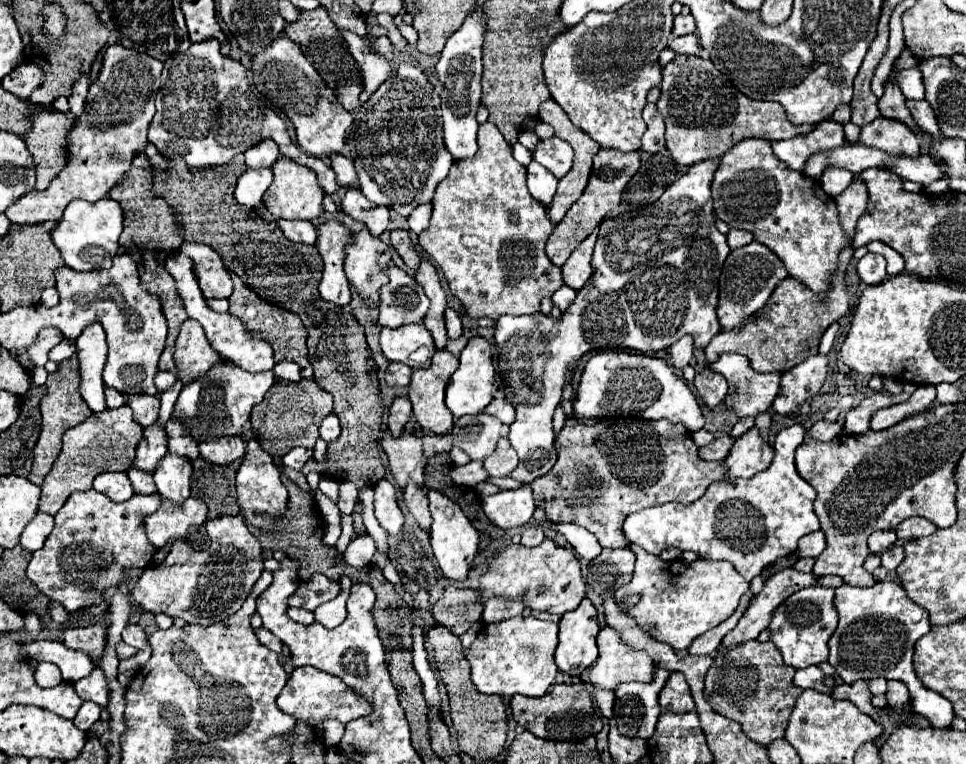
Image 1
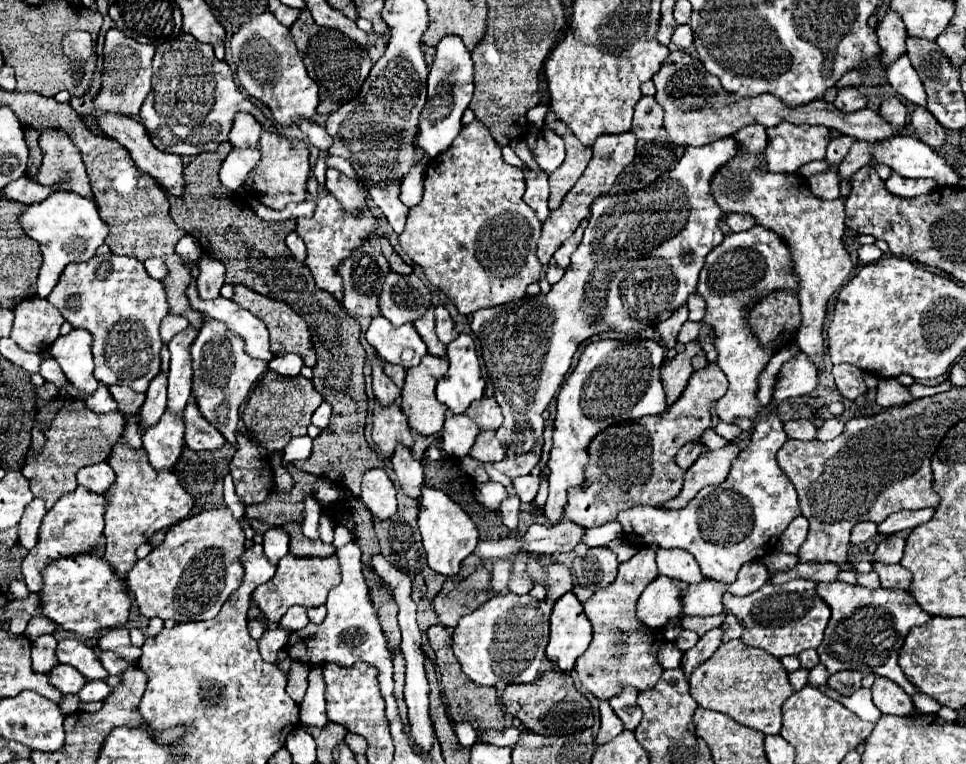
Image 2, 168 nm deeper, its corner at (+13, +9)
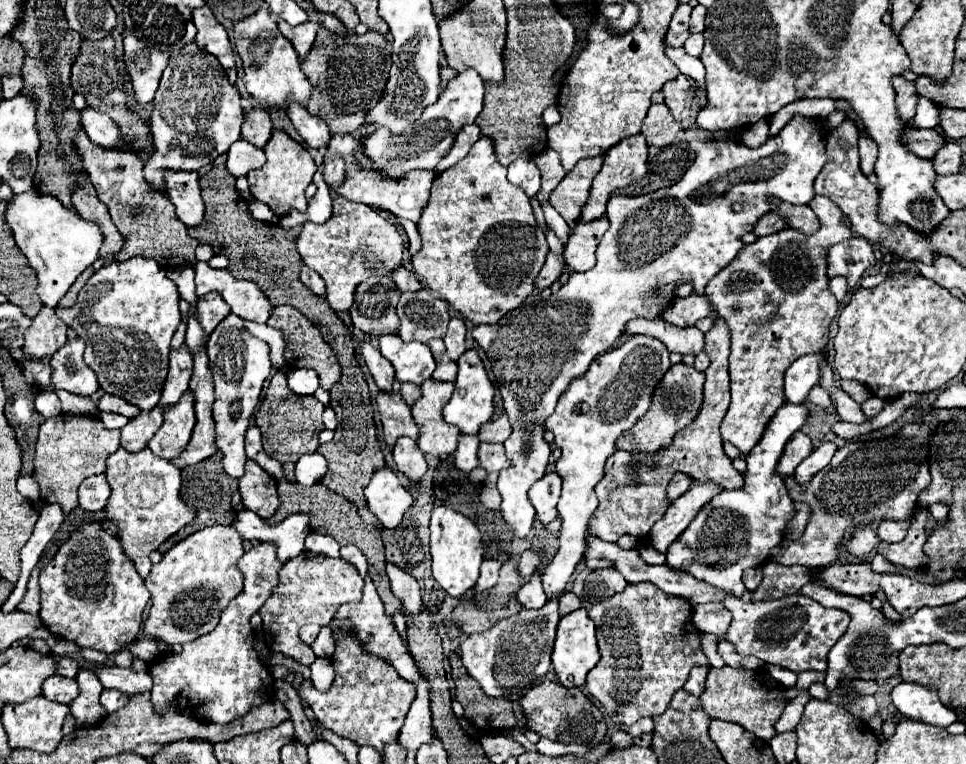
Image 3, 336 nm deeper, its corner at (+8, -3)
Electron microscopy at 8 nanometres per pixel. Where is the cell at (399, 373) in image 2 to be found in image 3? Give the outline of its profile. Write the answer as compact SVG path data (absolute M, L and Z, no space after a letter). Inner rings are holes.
M405 382L405 384L401 384L401 396L405 398L405 402L407 402L409 406L413 406L415 400L421 398L421 388L419 388L417 384L409 384L409 382Z

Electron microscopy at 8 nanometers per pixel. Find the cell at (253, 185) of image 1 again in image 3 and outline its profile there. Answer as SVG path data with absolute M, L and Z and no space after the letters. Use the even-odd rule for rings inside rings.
M241 138L231 144L227 154L229 154L229 158L227 158L227 170L235 178L245 176L249 170L261 168L267 162L267 158L263 154L263 148L257 148L251 142L241 140Z

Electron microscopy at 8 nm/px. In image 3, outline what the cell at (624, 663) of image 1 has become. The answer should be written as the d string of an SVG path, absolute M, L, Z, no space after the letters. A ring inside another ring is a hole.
M627 584L627 588L621 594L595 604L589 610L589 618L597 626L601 660L597 668L593 668L587 674L585 686L589 694L603 704L603 708L607 710L609 718L615 724L631 726L639 718L645 718L645 716L653 718L663 714L673 694L681 690L683 684L687 682L691 668L711 666L701 646L701 632L695 628L691 620L691 606L681 598L667 596L655 584Z

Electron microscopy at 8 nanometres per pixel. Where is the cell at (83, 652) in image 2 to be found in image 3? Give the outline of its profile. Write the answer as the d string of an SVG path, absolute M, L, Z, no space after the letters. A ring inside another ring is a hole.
M97 668L97 676L103 682L103 688L115 688L125 694L141 694L153 688L153 678L149 672L135 672L125 668Z

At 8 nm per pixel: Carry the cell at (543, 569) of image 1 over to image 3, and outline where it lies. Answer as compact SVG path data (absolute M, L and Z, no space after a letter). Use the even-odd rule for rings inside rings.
M565 592L561 598L559 598L559 612L561 616L567 616L571 612L575 612L577 608L581 608L583 602L573 594L573 592Z

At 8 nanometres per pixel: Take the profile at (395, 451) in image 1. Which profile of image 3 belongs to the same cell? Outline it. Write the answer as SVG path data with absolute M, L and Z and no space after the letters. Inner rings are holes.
M379 392L377 408L381 414L383 438L389 446L393 446L401 436L419 436L419 428L411 416L411 408L405 404L399 392Z

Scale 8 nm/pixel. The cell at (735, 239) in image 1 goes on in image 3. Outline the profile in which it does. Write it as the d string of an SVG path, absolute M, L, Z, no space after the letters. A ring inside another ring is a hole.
M767 212L759 222L757 222L757 228L753 230L753 234L757 236L767 236L767 234L775 234L779 230L785 230L787 228L787 220L775 212Z

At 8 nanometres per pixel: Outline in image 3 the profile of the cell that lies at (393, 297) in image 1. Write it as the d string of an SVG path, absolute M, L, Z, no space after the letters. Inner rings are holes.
M429 288L401 294L397 314L401 318L399 338L403 342L417 340L423 344L433 338L443 338L451 318L447 302Z

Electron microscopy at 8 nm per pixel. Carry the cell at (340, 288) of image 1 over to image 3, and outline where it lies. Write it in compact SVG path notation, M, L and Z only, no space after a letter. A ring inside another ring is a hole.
M337 196L333 200L333 214L325 224L313 224L313 222L305 222L303 230L297 238L297 252L301 256L301 260L305 262L305 266L309 266L311 270L315 270L327 284L327 294L325 300L329 302L329 306L335 312L347 312L353 304L353 294L357 284L365 282L369 276L389 276L395 268L403 266L403 236L399 234L397 226L383 218L375 208L365 206L365 204L355 204L349 202L341 196Z

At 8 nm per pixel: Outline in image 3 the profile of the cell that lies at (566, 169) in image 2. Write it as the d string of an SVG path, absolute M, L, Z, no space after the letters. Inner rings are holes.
M603 156L585 158L575 164L571 172L559 182L559 186L551 192L551 206L567 220L567 224L577 222L581 216L581 208L585 206L591 190L593 178L599 174L603 166Z

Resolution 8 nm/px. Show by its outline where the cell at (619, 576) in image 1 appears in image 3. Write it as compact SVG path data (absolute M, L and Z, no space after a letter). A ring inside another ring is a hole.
M603 568L603 570L593 570L585 578L585 600L595 604L605 598L611 598L617 592L623 592L627 586L625 578L617 574L615 568Z

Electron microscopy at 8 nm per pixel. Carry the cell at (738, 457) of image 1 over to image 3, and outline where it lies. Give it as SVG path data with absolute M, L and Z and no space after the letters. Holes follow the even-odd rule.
M693 484L689 492L685 492L681 498L677 498L665 512L665 516L653 526L649 532L651 546L665 554L667 546L691 524L693 516L699 512L703 504L707 504L713 496L717 496L721 488L717 484Z

